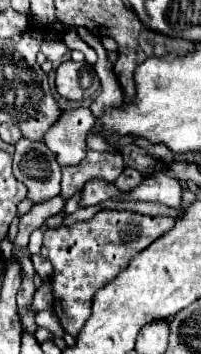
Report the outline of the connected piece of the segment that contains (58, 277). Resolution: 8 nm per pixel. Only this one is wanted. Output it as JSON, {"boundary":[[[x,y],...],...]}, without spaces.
{"boundary":[[[105,209],[89,221],[77,221],[71,225],[61,225],[57,229],[47,229],[41,253],[53,263],[53,309],[61,321],[61,327],[75,337],[91,315],[91,299],[95,291],[115,279],[115,275],[145,249],[145,243],[151,243],[167,233],[173,223],[173,217],[151,217],[133,211]]]}

